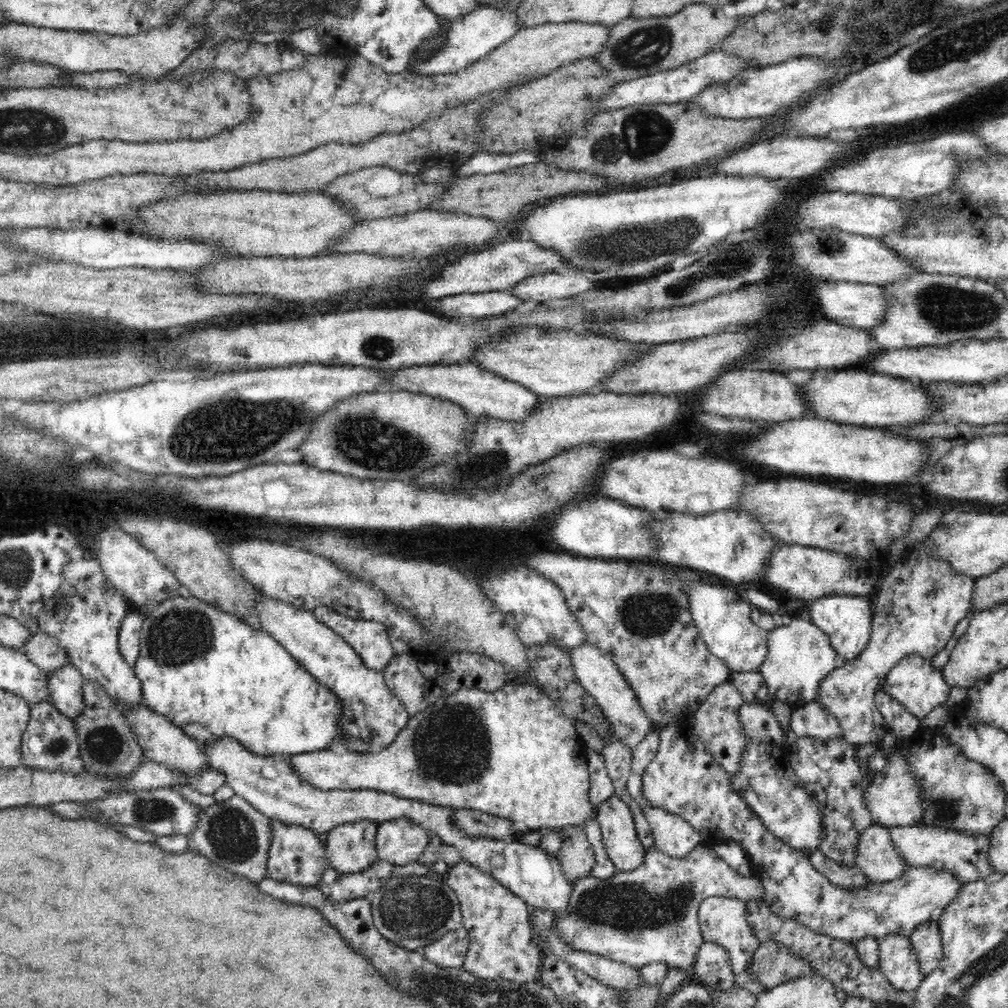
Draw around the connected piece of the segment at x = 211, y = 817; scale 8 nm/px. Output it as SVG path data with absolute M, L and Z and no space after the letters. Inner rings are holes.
M235 794L204 809L198 828L189 835L188 851L202 854L232 872L240 872L252 882L260 882L267 877L270 848L275 838L273 833L270 818Z

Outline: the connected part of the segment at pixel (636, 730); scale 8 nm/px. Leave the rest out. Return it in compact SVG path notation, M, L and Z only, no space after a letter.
M580 641L567 650L567 658L571 662L571 668L575 672L578 682L584 690L604 709L608 720L612 723L615 740L621 742L626 748L634 750L642 739L654 730L650 719L643 713L634 693L622 678L614 662L594 645L586 641Z

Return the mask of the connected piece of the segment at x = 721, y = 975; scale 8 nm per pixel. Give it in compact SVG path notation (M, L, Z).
M713 942L702 943L691 968L704 986L724 990L734 985L735 976L727 956L722 948Z

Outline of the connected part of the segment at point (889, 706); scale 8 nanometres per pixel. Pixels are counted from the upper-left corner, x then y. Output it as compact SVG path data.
M882 687L876 690L876 704L884 715L890 732L895 734L899 741L912 736L920 728L921 719L906 712L893 696L883 691Z

